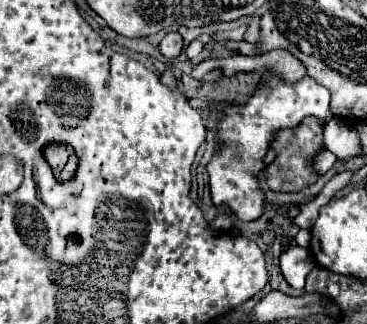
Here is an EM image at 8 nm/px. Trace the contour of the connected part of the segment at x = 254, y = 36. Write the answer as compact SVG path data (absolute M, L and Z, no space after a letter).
M254 17L251 19L251 23L247 27L247 31L244 34L245 41L251 41L251 43L257 43L260 37L260 18Z

